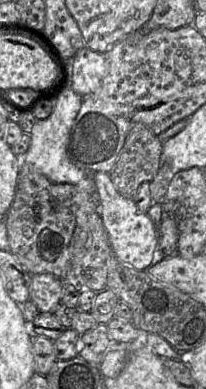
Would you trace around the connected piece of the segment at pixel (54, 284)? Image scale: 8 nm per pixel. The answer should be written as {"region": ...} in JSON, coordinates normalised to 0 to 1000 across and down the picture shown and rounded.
{"region":[[[243,702],[150,710],[146,771],[194,805],[257,805],[296,779],[306,725]]]}

